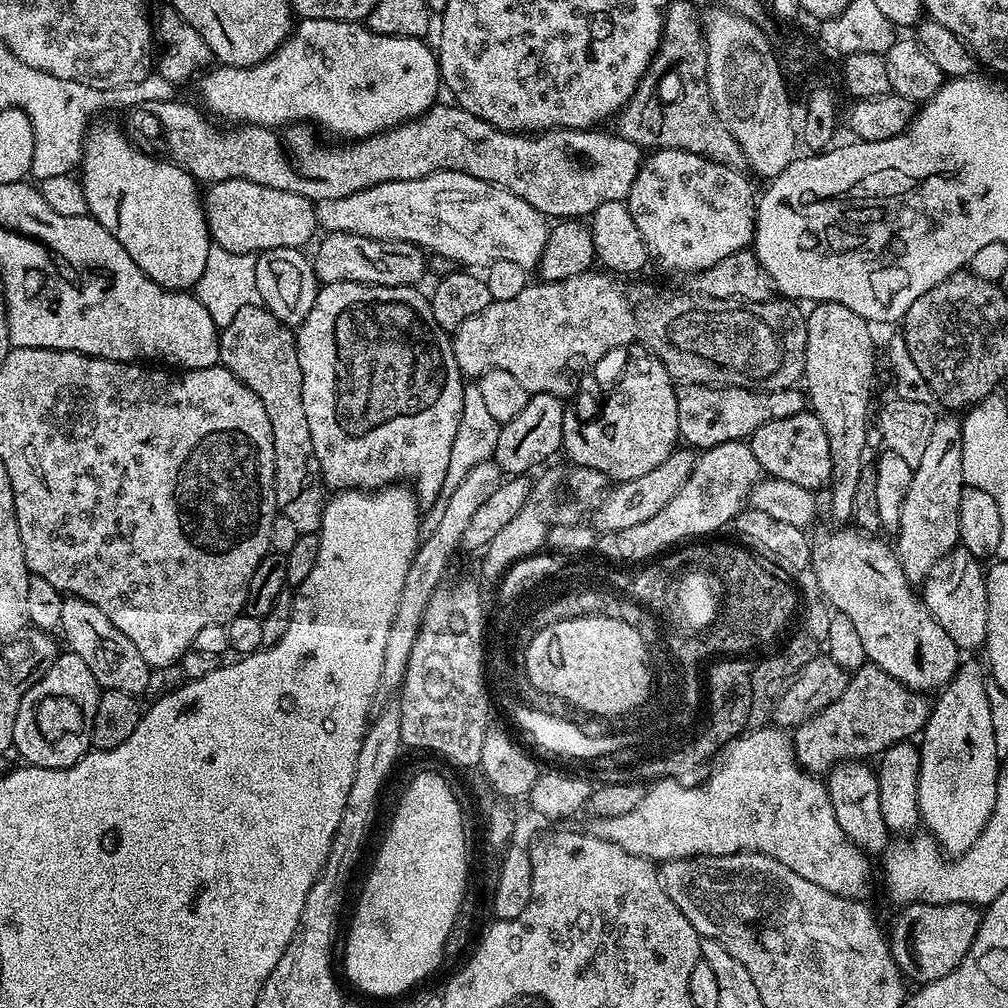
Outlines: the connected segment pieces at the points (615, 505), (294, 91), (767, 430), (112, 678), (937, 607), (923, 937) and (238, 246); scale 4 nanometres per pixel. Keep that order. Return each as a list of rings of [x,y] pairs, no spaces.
[[[677,447],[676,451],[670,454],[670,458],[666,458],[666,462],[662,462],[660,466],[654,466],[650,474],[642,474],[638,478],[612,486],[616,488],[609,487],[595,509],[597,510],[595,523],[601,529],[615,534],[630,526],[638,526],[638,522],[646,522],[646,518],[654,518],[654,514],[658,514],[658,510],[662,510],[662,506],[666,506],[666,502],[670,502],[670,498],[674,498],[678,490],[682,490],[686,478],[690,478],[697,457],[691,456],[687,451],[691,452],[687,447]]]
[[[314,18],[313,20],[301,19],[293,27],[288,39],[280,45],[280,49],[273,56],[266,57],[261,64],[252,64],[248,68],[216,66],[211,70],[205,71],[199,83],[201,82],[200,88],[204,91],[205,102],[218,115],[225,116],[228,122],[239,122],[244,126],[272,126],[268,124],[280,124],[283,120],[288,120],[287,122],[311,122],[321,129],[324,127],[326,131],[333,132],[336,135],[333,137],[347,138],[349,141],[363,140],[365,136],[374,136],[378,132],[387,132],[389,128],[397,128],[400,124],[406,124],[410,120],[415,120],[416,117],[424,115],[429,108],[437,103],[436,95],[442,92],[440,61],[437,53],[433,49],[431,52],[423,44],[424,42],[418,36],[383,36],[380,32],[373,32],[371,28],[365,26],[363,23],[351,20],[327,20],[326,18]]]
[[[803,410],[790,418],[778,418],[762,425],[751,436],[750,443],[761,469],[769,477],[801,484],[813,490],[827,489],[831,482],[830,445],[822,422],[811,410]]]
[[[65,595],[58,628],[64,631],[68,639],[67,647],[77,652],[86,666],[90,666],[90,674],[94,674],[101,689],[122,690],[135,697],[149,689],[150,666],[142,654],[138,654],[138,646],[134,646],[134,642],[130,642],[130,638],[126,638],[126,634],[122,634],[122,630],[118,630],[118,626],[114,626],[114,622],[110,622],[102,610],[98,610],[98,606],[86,602],[80,596]]]
[[[957,546],[932,567],[922,585],[922,599],[925,606],[938,622],[938,626],[942,626],[942,630],[946,630],[946,634],[950,634],[950,638],[954,638],[954,642],[961,650],[983,649],[988,639],[988,603],[986,602],[986,582],[984,581],[986,568],[985,565],[980,564],[983,563],[974,554],[970,554],[970,550]]]
[[[905,904],[899,909],[896,921],[886,932],[888,949],[901,973],[909,981],[923,986],[938,978],[946,978],[970,950],[980,929],[981,909],[975,904]]]
[[[218,180],[212,188],[202,196],[204,214],[208,222],[208,234],[215,247],[225,248],[231,252],[259,254],[271,248],[303,249],[304,243],[318,229],[318,208],[313,201],[307,200],[302,194],[290,190],[274,189],[270,186],[250,180]]]

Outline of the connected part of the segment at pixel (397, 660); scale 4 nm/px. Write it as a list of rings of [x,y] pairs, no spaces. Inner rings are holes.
[[[489,459],[472,470],[463,479],[458,490],[455,491],[447,503],[446,511],[443,512],[442,522],[428,534],[416,549],[416,557],[406,576],[406,586],[402,590],[402,598],[398,604],[398,614],[394,614],[394,622],[390,630],[390,639],[386,646],[386,658],[382,658],[382,682],[381,689],[385,693],[392,692],[401,687],[408,673],[408,662],[412,657],[412,647],[418,638],[418,630],[422,618],[426,614],[426,606],[434,594],[434,590],[440,587],[445,579],[444,571],[448,568],[448,562],[452,554],[461,547],[460,539],[463,537],[470,518],[478,511],[478,506],[486,501],[486,498],[498,490],[502,483],[502,473],[497,466],[495,459]],[[444,576],[444,577],[443,577]]]

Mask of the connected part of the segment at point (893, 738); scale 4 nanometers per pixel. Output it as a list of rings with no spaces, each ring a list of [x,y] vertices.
[[[925,695],[922,702],[910,698],[908,702],[856,702],[858,698],[837,698],[833,704],[814,714],[805,724],[794,728],[796,760],[805,771],[827,774],[843,760],[876,758],[890,746],[907,741],[923,733],[924,723],[932,712],[932,704]]]

